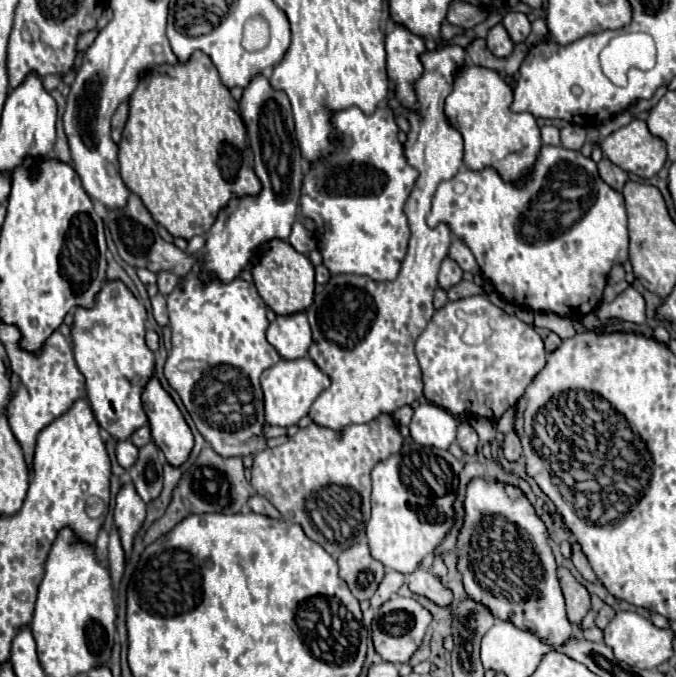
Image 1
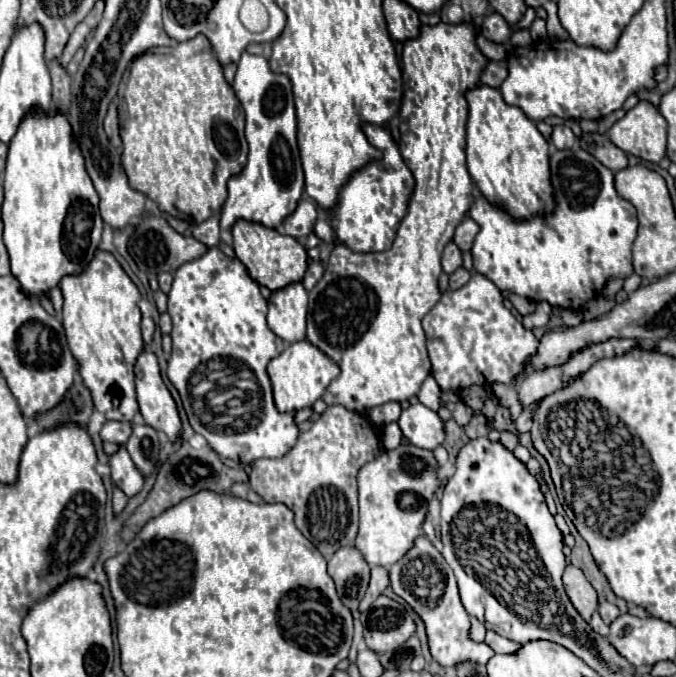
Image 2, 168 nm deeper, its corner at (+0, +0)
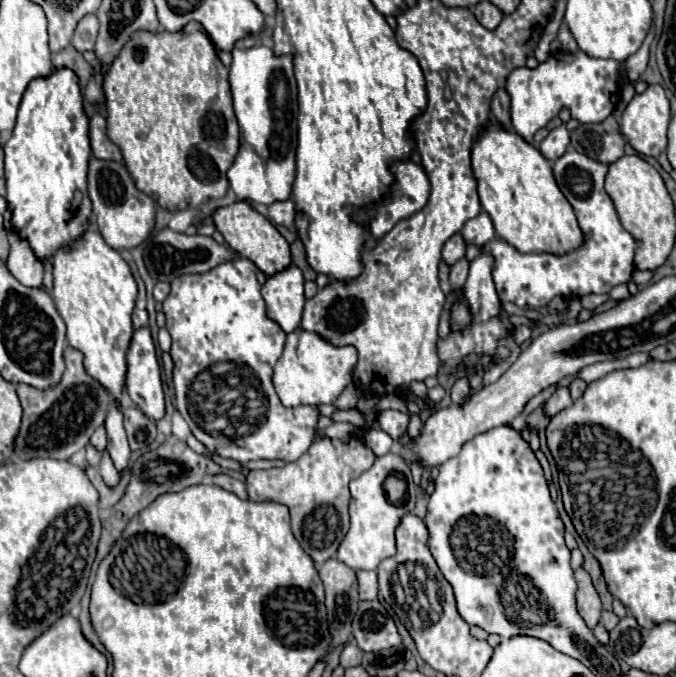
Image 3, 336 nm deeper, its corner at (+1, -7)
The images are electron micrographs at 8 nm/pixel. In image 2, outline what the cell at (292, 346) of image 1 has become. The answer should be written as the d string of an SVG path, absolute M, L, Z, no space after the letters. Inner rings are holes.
M293 282L271 292L267 324L287 344L305 340L305 316L307 290L301 282Z

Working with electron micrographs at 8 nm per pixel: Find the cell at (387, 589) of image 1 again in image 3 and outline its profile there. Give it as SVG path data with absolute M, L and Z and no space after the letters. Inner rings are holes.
M358 571L358 583L360 583L360 599L372 601L378 597L378 575L376 571Z

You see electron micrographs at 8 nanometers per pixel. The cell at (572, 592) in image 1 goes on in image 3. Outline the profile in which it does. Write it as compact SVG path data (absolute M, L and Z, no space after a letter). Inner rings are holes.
M576 569L574 571L574 579L578 583L578 591L576 591L576 603L578 603L578 613L580 617L586 621L586 625L590 629L596 627L600 613L602 613L602 603L600 597L590 581L590 575L584 569Z

